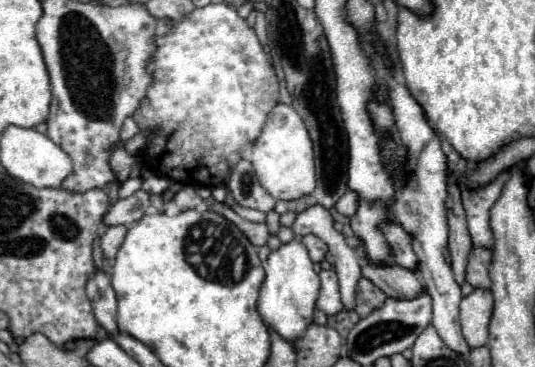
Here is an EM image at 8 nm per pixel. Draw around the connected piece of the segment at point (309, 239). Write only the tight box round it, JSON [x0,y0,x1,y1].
[302,234,326,262]

